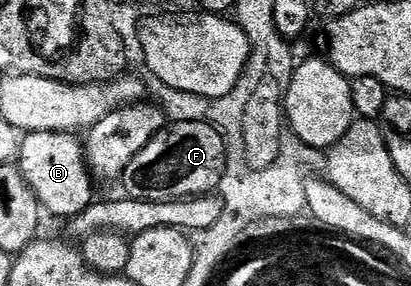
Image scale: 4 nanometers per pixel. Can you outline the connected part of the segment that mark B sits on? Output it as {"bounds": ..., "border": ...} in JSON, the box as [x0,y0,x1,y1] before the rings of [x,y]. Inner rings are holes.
{"bounds":[18,133,94,220],"border":[[[32,133],[19,145],[18,167],[41,207],[61,220],[82,212],[94,200],[93,179],[87,166],[83,143],[73,133]]]}

